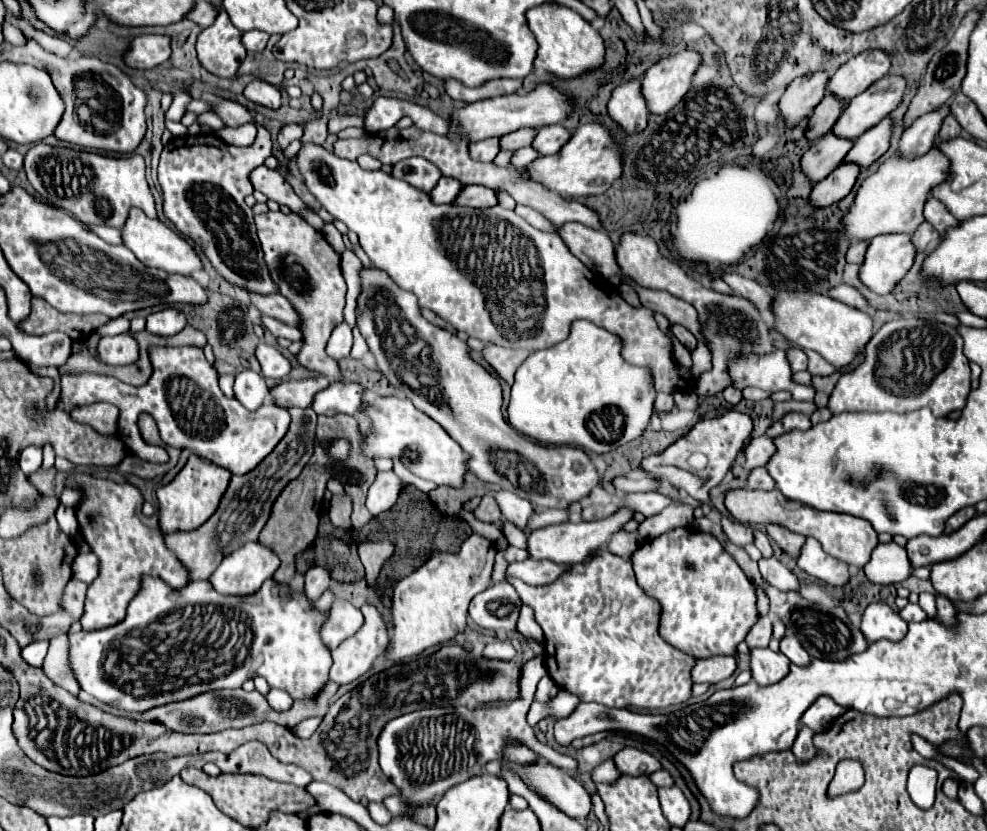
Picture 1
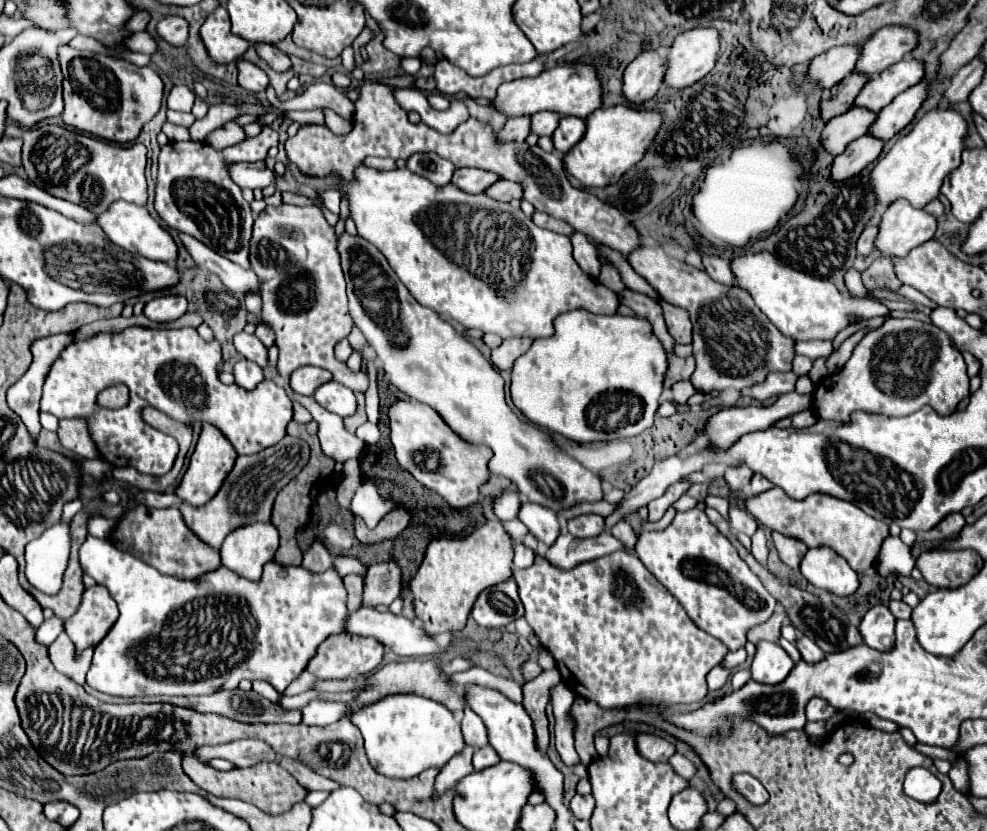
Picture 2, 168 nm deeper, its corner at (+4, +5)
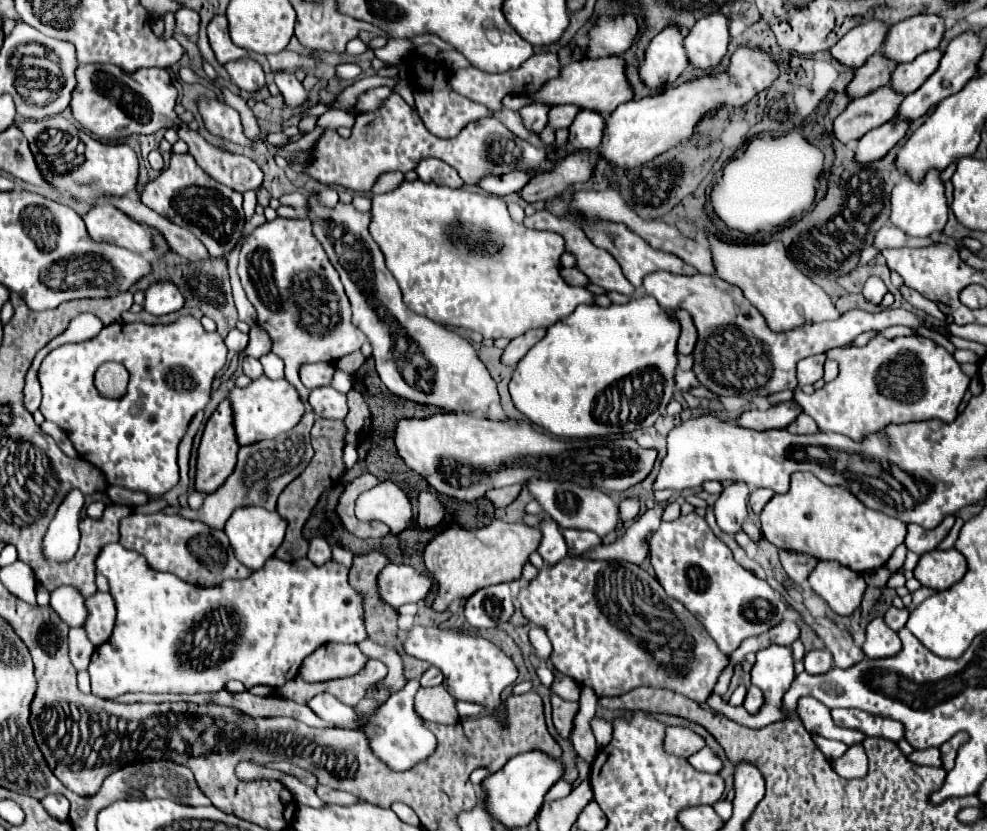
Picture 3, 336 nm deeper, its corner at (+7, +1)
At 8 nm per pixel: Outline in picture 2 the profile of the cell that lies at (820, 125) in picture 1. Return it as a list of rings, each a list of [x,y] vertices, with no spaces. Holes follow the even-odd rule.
[[[851,73],[841,83],[831,87],[831,97],[821,101],[823,119],[829,121],[831,117],[845,113],[853,105],[857,93],[863,89],[863,85],[867,81],[869,81],[869,77],[865,77],[865,73]]]

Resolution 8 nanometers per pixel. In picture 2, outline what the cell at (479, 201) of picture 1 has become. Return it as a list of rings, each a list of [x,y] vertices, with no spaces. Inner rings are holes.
[[[497,181],[495,185],[491,185],[487,191],[485,191],[489,197],[497,199],[497,201],[513,201],[513,199],[521,199],[523,197],[523,189],[521,185],[513,183],[513,181]]]

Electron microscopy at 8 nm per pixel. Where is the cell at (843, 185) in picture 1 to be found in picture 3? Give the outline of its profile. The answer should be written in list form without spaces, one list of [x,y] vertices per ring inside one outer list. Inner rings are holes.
[[[888,121],[872,131],[868,131],[862,139],[858,139],[856,155],[854,159],[858,163],[870,163],[876,159],[882,159],[904,135],[906,135],[908,123],[906,121]]]

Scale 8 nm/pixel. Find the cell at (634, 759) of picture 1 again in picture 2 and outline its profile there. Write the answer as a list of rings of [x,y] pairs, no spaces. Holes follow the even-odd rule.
[[[641,733],[637,735],[637,749],[649,761],[667,761],[675,753],[675,745],[663,737]]]

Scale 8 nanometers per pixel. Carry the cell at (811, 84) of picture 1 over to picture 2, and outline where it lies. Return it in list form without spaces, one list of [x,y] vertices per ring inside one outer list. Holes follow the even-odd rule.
[[[839,45],[815,57],[809,65],[809,79],[819,83],[823,89],[831,89],[841,79],[855,71],[861,45]]]

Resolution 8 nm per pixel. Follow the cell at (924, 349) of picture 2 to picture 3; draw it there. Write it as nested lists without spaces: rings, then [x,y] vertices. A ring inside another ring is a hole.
[[[912,335],[912,337],[874,337],[864,347],[836,347],[826,353],[830,359],[840,363],[840,373],[834,381],[826,383],[822,389],[816,389],[812,395],[794,389],[794,401],[800,403],[802,411],[812,417],[820,431],[834,431],[848,435],[852,439],[862,439],[874,431],[884,429],[888,423],[906,423],[906,421],[924,421],[924,419],[942,419],[954,421],[958,415],[958,405],[968,389],[970,377],[960,371],[956,359],[936,341]]]

